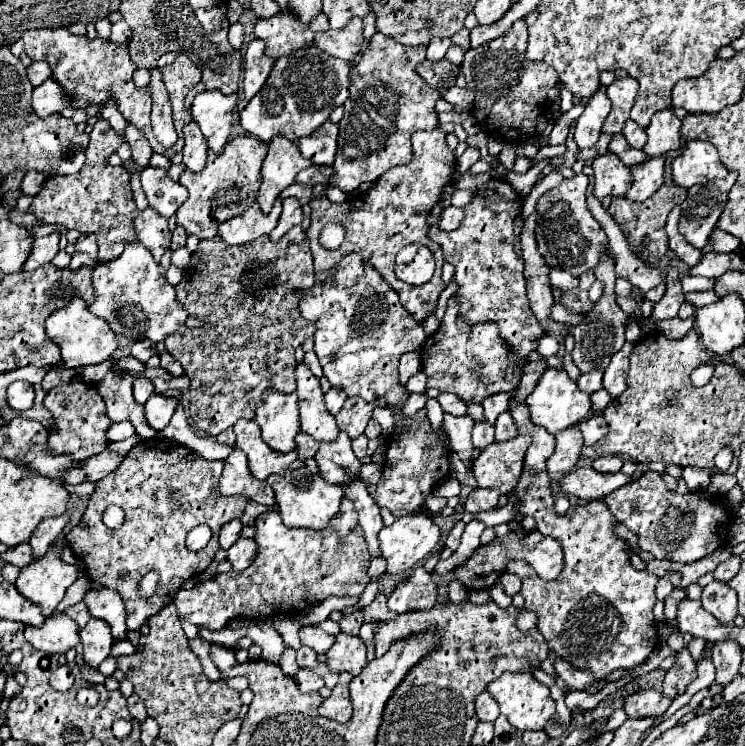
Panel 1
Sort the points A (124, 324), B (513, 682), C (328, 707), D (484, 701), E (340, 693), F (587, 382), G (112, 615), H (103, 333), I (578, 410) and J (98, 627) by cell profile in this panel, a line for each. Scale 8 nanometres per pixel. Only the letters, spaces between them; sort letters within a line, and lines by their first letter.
A
B
C E
D
F
G
H
I
J

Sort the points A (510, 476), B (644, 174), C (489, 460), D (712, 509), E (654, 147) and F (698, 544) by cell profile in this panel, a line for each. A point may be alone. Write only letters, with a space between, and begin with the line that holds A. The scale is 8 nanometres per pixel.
A C
B
D F
E

